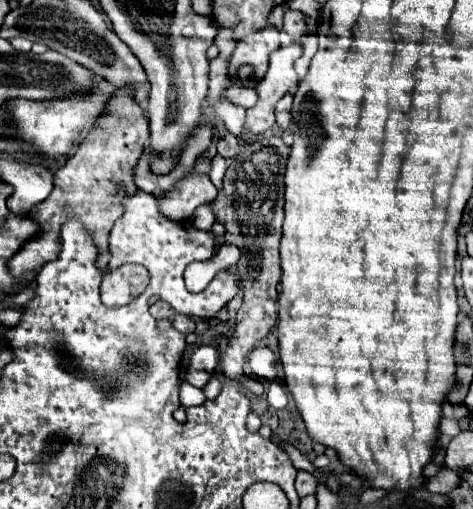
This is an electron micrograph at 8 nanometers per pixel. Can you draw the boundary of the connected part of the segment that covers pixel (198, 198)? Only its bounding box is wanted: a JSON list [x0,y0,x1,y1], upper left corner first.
[157,175,217,221]

